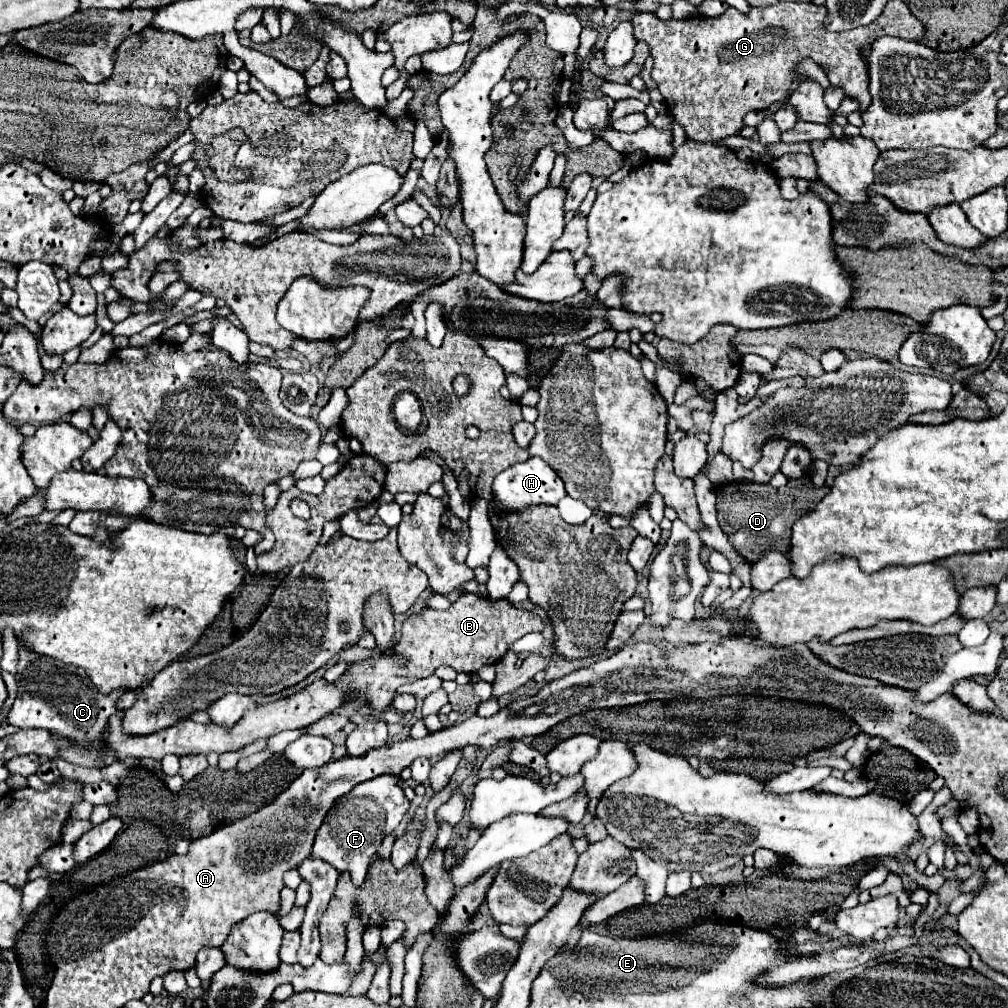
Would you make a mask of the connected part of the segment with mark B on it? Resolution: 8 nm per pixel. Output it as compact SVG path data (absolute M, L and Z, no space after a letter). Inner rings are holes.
M462 591L460 597L446 611L436 611L426 607L418 613L412 613L404 621L402 635L390 655L374 653L366 661L352 663L346 669L346 673L334 683L320 677L312 681L308 687L304 687L302 691L298 691L296 695L290 695L278 701L256 703L254 709L242 715L242 719L232 727L232 731L224 731L224 727L218 727L216 723L202 725L202 723L194 723L186 719L182 723L176 723L174 727L168 727L166 731L134 737L122 731L122 715L126 713L126 709L118 709L110 717L110 723L106 723L106 747L114 751L118 759L150 757L156 761L160 761L168 753L182 757L192 753L220 755L226 751L238 751L256 739L262 739L262 737L268 739L284 729L304 729L310 723L334 713L338 707L348 705L352 695L362 697L374 711L384 711L390 707L396 695L396 689L400 685L430 677L440 665L450 665L458 669L458 673L476 673L480 667L494 665L498 659L502 659L514 641L518 641L526 633L542 631L544 627L546 623L542 617L538 617L536 613L528 609L512 605L506 599L490 601L476 593Z

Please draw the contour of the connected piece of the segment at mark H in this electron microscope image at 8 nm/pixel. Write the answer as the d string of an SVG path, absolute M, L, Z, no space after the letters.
M532 457L496 475L494 485L492 485L492 505L496 509L494 515L498 517L500 515L498 511L518 511L518 509L536 507L536 505L556 505L564 495L566 495L564 483L552 471L552 467L544 463L540 457Z

